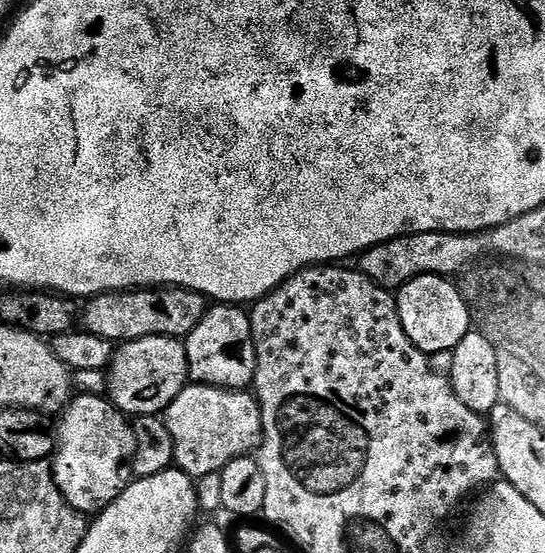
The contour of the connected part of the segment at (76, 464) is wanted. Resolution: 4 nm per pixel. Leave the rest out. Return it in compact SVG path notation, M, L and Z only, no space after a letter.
M86 393L76 394L58 419L51 463L55 484L70 507L82 515L94 517L123 492L126 484L132 482L131 459L135 455L132 420L117 410L110 398Z

